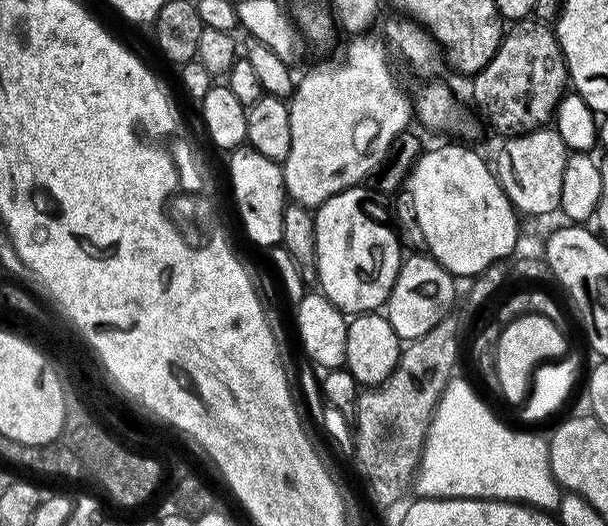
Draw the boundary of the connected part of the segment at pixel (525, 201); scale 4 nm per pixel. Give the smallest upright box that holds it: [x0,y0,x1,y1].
[494,127,570,216]

